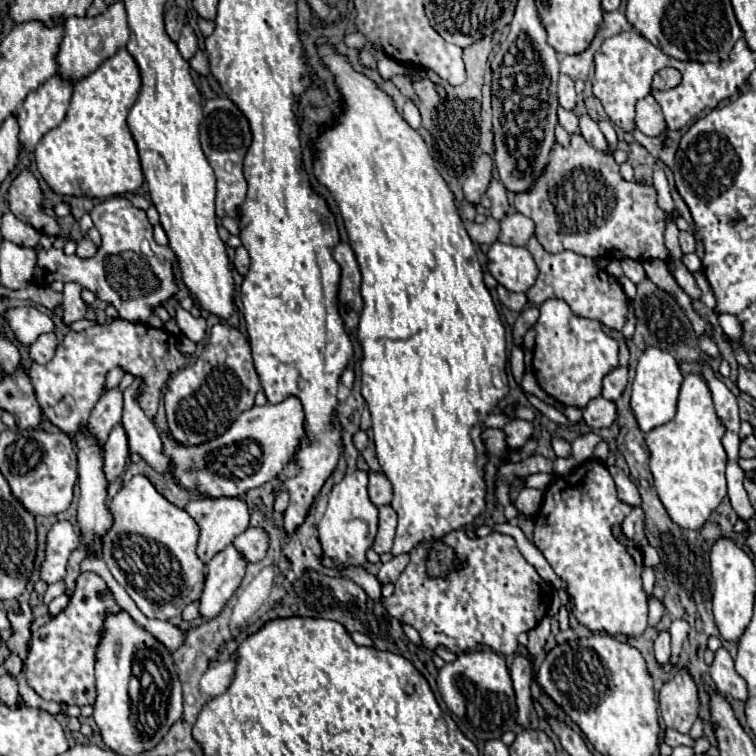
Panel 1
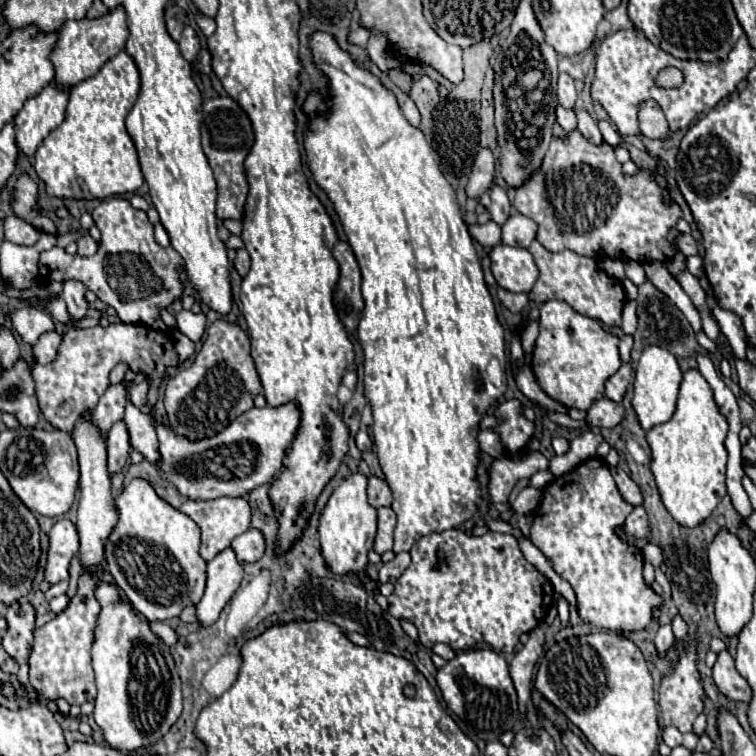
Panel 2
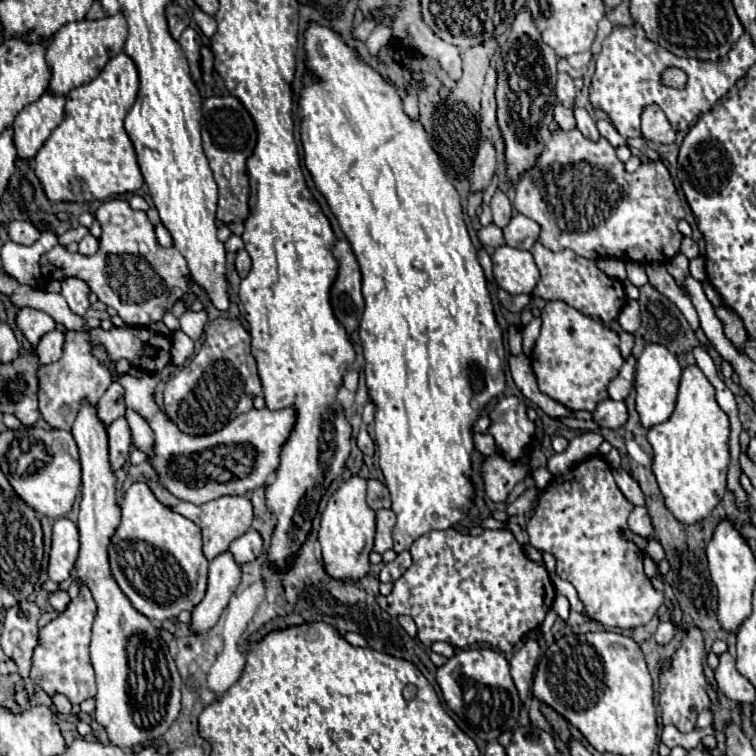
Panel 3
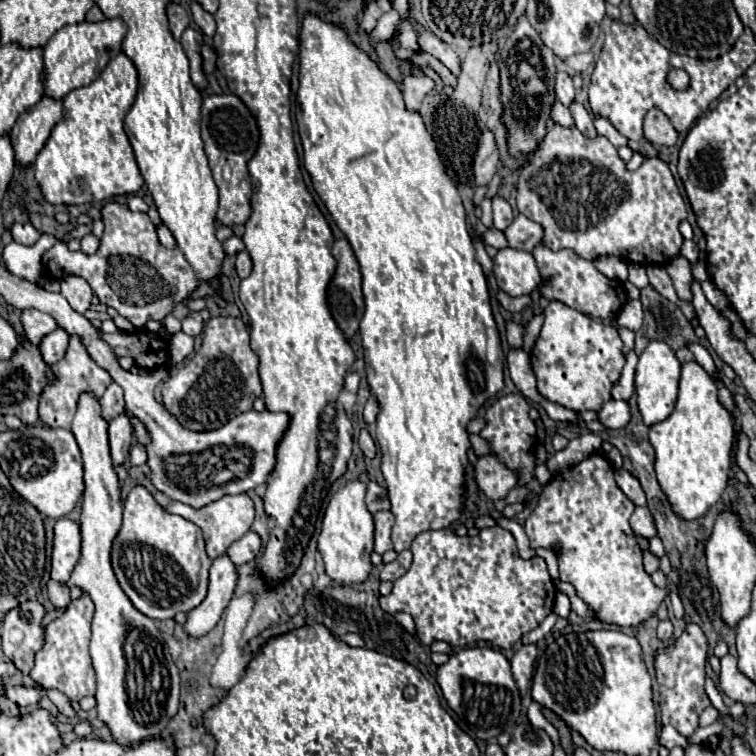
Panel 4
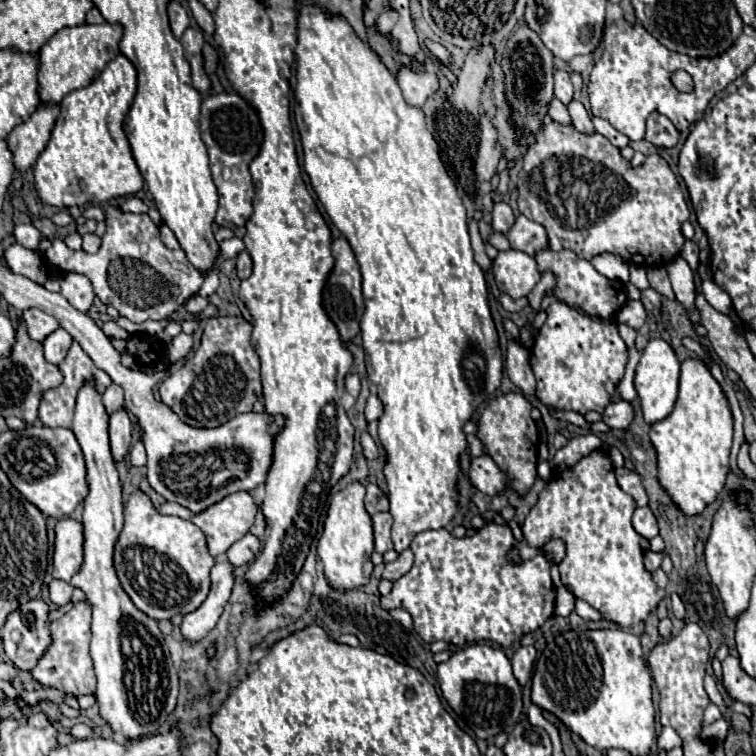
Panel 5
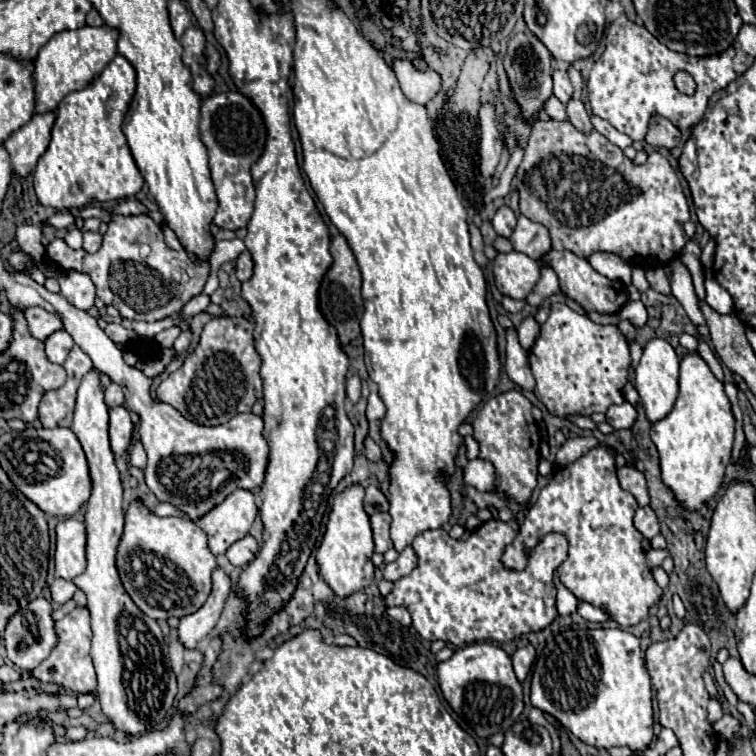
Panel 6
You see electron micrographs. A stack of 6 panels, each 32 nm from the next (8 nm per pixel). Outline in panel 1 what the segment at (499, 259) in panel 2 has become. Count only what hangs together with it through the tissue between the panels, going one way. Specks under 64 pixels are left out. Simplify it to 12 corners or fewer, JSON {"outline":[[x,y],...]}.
{"outline":[[496,242],[488,270],[510,292],[528,292],[538,268],[526,248]]}

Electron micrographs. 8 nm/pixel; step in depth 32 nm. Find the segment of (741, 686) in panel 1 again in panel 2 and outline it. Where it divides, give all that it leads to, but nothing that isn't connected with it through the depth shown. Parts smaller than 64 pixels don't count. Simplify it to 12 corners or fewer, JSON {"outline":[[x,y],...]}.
{"outline":[[728,650],[712,668],[718,690],[736,702],[750,702],[752,688],[734,668]]}

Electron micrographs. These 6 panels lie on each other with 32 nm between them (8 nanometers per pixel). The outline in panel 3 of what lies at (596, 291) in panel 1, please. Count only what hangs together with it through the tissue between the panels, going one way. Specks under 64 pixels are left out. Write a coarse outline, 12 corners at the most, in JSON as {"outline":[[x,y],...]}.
{"outline":[[540,242],[532,296],[612,322],[624,284],[594,260]]}

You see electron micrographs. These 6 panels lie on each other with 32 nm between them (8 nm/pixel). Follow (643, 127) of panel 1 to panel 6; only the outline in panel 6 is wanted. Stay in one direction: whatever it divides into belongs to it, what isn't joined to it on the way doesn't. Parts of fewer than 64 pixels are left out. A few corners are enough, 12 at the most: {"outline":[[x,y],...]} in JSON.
{"outline":[[652,118],[646,142],[672,150],[680,144],[680,130],[666,118]]}

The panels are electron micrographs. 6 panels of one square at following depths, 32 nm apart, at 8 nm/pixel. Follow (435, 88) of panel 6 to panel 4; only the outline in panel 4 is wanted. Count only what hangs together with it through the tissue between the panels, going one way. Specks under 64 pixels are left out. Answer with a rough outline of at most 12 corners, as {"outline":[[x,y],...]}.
{"outline":[[426,74],[402,76],[400,90],[410,110],[418,110],[434,90]]}

